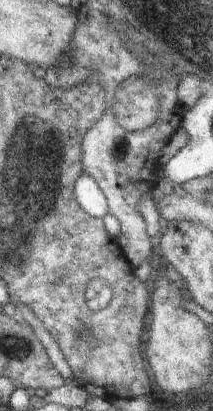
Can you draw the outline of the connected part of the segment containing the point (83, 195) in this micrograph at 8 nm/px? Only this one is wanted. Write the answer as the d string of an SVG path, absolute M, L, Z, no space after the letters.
M85 172L81 174L79 182L75 182L75 200L77 200L79 208L89 216L102 219L108 212L108 204L103 190Z

